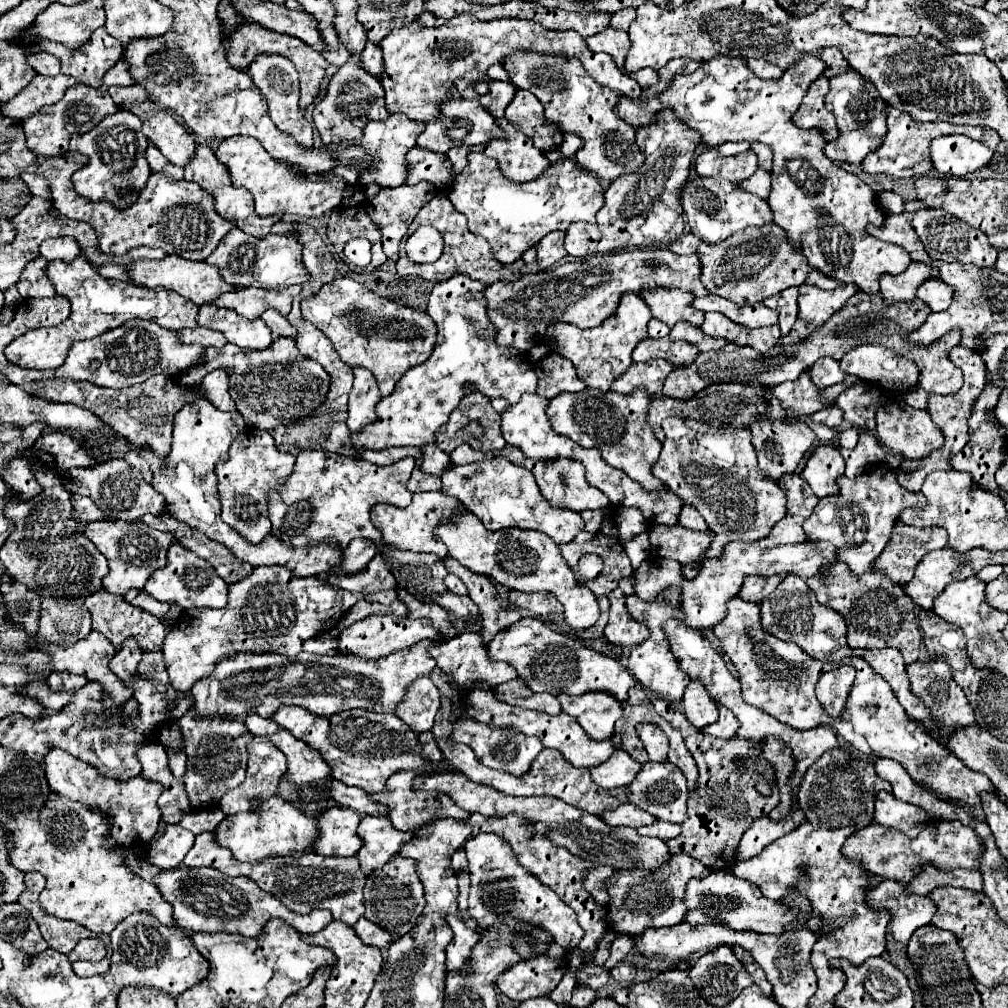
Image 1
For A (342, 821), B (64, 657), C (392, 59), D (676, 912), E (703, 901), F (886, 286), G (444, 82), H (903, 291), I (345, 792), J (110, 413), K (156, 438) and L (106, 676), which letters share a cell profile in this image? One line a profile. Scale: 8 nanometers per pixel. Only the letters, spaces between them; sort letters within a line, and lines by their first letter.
A
B L
C G
D
E
F H
I
J K

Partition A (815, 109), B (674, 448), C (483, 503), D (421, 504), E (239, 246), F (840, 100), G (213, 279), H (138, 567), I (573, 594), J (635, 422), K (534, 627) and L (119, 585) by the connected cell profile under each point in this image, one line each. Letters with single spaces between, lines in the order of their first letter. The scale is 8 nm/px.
A
B
C
D
E
F
G
H L
I
J
K

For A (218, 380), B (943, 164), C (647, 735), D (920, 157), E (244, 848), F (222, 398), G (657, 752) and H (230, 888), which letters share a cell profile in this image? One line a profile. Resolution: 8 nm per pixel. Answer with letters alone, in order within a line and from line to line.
A F
B
C G
D
E
H

